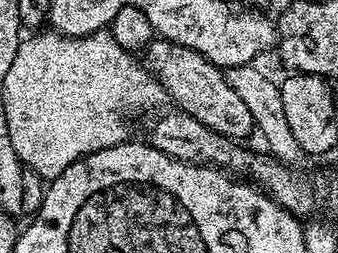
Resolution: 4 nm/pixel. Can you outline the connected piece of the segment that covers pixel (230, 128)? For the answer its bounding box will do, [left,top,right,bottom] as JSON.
[145,39,256,139]

